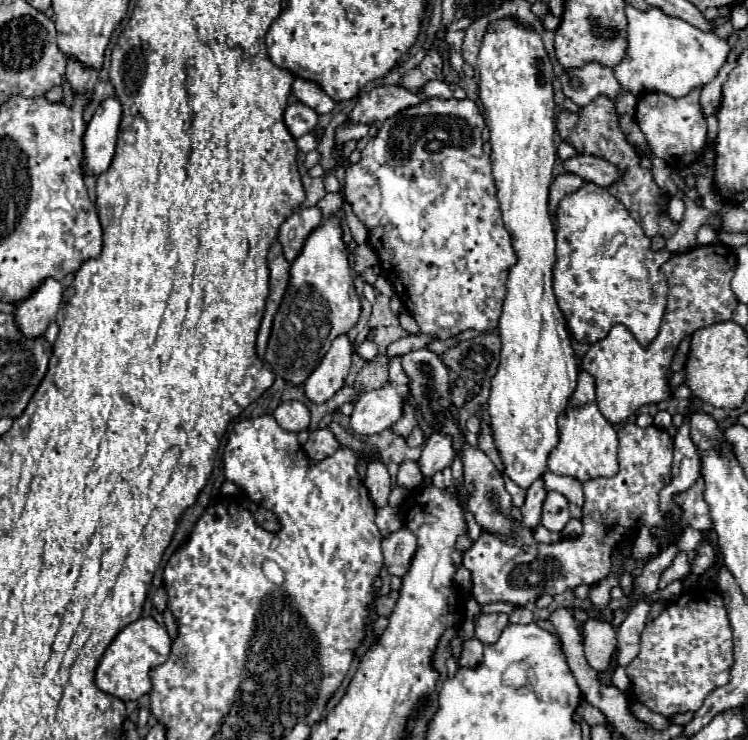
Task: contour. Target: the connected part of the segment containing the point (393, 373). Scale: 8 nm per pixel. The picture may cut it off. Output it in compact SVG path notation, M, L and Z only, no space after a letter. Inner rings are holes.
M401 357L392 359L390 367L388 367L388 383L380 389L374 391L366 391L354 405L354 413L350 417L350 427L356 435L374 435L374 433L382 433L384 429L392 427L400 417L402 417L402 405L404 399L408 397L410 389L408 389L408 375L404 373L401 365Z

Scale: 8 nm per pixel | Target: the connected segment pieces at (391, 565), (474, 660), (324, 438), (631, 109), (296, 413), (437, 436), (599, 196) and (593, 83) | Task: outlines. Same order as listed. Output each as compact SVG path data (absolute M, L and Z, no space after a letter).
M406 527L382 539L384 565L390 575L398 575L398 577L406 575L414 551L416 551L416 537Z
M478 639L466 641L462 657L460 657L460 665L462 667L476 667L482 659L482 651L484 651L484 645Z
M328 427L312 431L312 433L310 433L310 439L308 439L306 445L304 445L306 455L308 455L310 459L314 459L314 461L326 459L326 457L330 457L332 453L336 453L338 449L340 449L340 443L336 441L334 433L332 433Z
M631 93L625 94L616 101L616 111L619 115L627 113L635 115L638 99Z
M300 401L280 403L274 411L274 417L276 417L276 421L280 423L282 429L294 431L294 433L298 433L302 429L308 429L308 423L310 423L310 411Z
M432 433L424 447L422 447L422 457L418 461L418 467L422 471L422 475L430 477L434 475L438 469L450 467L454 459L454 447L452 447L452 437L444 435L444 433Z
M584 183L582 189L560 201L554 231L554 293L574 339L596 343L606 337L616 323L622 323L634 333L642 347L648 347L658 335L666 307L668 287L660 265L670 259L670 253L666 249L652 251L650 239L626 207L594 183Z
M586 63L578 69L564 69L560 75L560 85L566 97L576 105L584 107L598 95L608 95L616 99L620 85L610 67L600 63Z

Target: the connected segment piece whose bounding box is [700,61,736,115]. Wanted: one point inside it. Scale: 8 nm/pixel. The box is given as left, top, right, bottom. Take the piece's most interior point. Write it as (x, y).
(710, 99)

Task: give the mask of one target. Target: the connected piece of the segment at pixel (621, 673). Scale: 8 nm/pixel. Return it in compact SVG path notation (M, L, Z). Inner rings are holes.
M617 666L615 668L612 674L612 684L624 693L628 693L630 691L631 683L626 675L626 670L624 667Z

